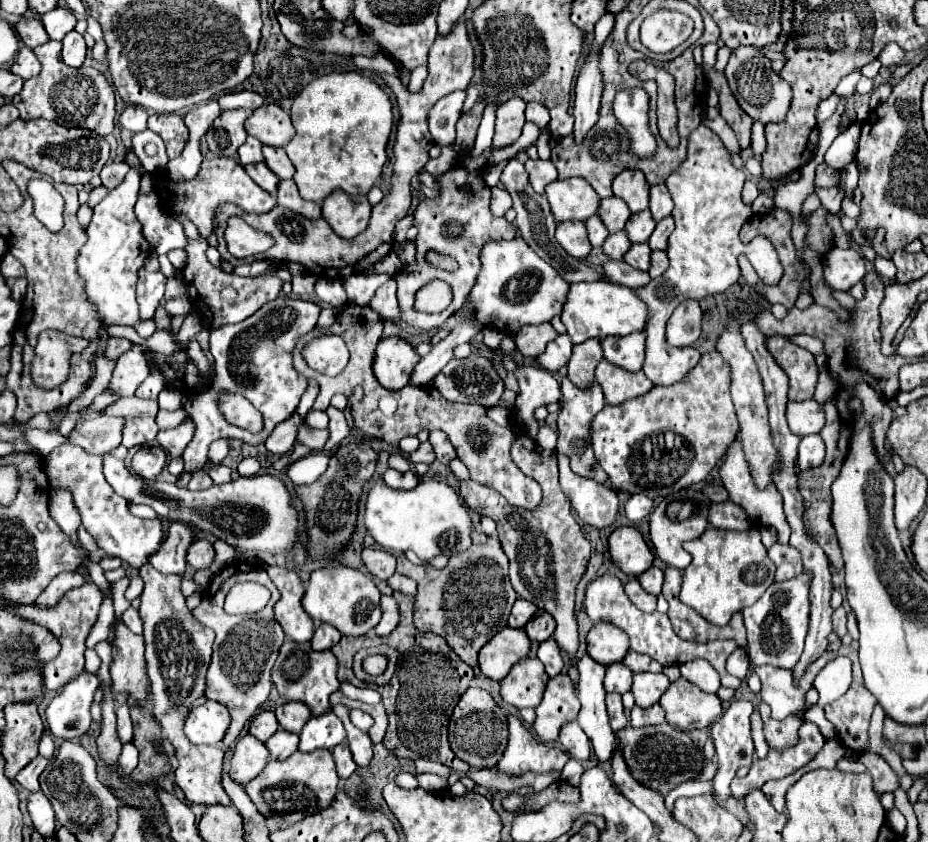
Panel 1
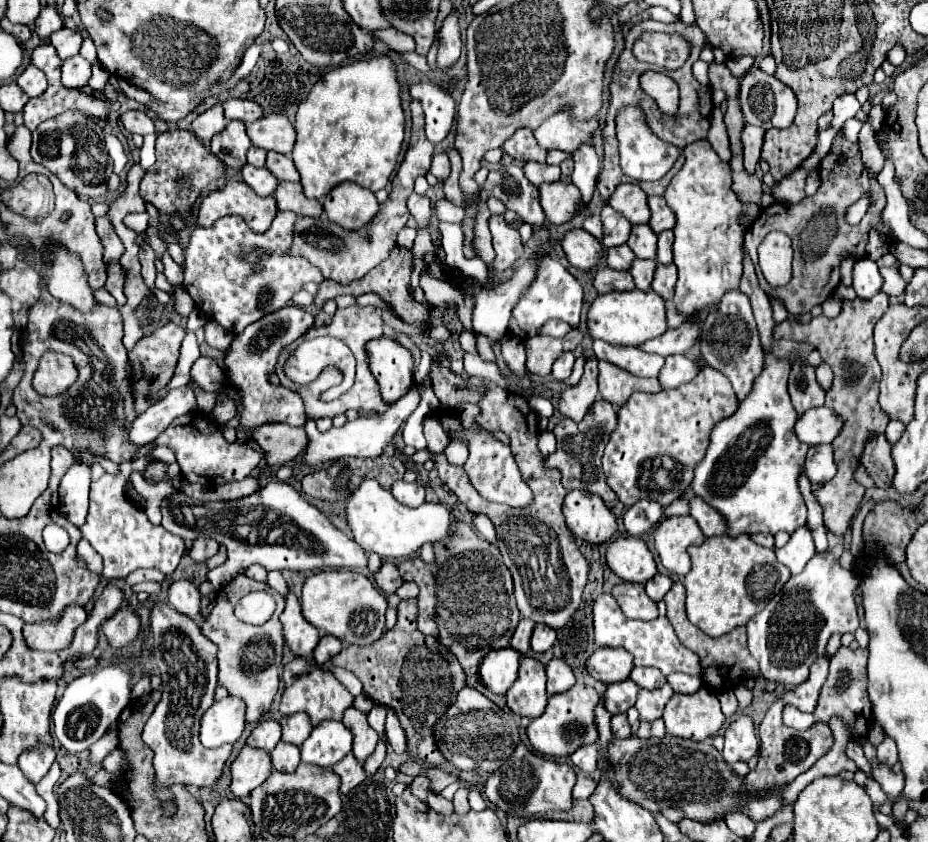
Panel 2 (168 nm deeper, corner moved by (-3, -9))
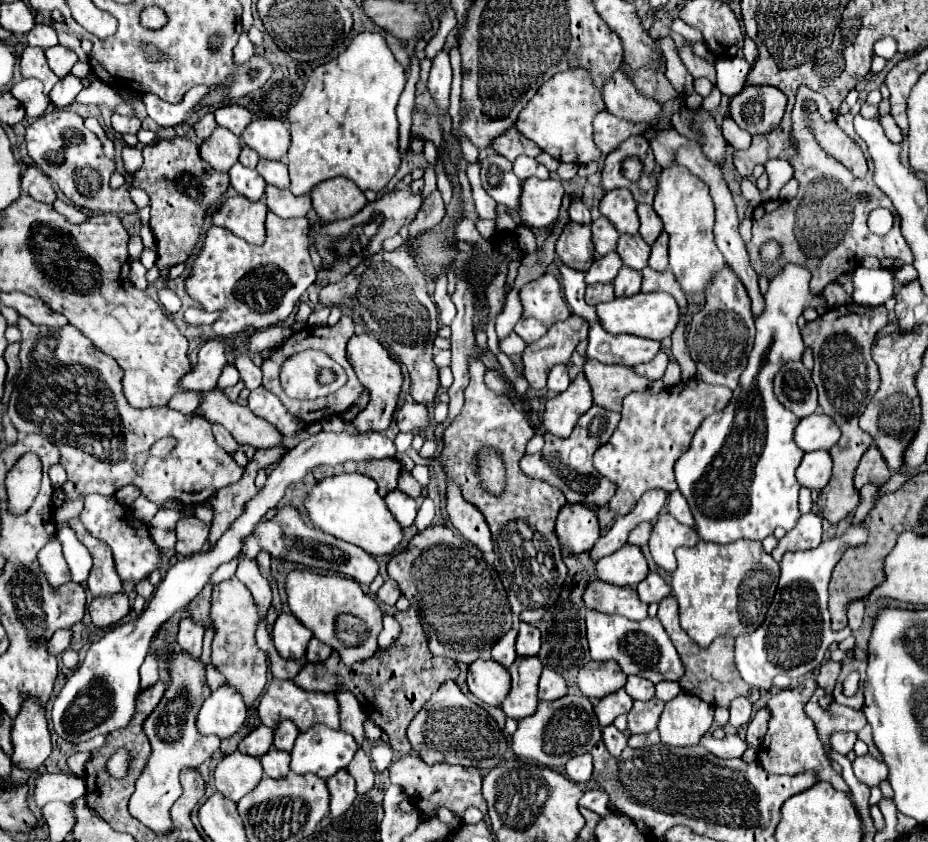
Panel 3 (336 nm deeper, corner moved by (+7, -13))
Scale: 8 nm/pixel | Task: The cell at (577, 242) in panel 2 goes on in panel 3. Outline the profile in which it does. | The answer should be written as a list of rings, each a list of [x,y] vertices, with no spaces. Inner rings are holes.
[[[568,222],[556,242],[556,254],[560,256],[564,266],[586,272],[594,260],[590,226]]]

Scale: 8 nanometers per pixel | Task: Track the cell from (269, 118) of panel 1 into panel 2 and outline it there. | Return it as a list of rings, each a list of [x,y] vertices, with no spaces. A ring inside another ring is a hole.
[[[264,114],[248,126],[248,136],[254,146],[282,154],[290,154],[296,142],[294,126],[282,114]]]

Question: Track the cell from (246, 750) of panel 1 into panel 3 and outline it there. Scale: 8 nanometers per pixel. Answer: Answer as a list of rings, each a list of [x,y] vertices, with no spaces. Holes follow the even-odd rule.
[[[238,750],[222,758],[214,770],[216,790],[232,802],[238,802],[242,796],[254,790],[262,776],[264,770],[260,766],[260,760]]]

